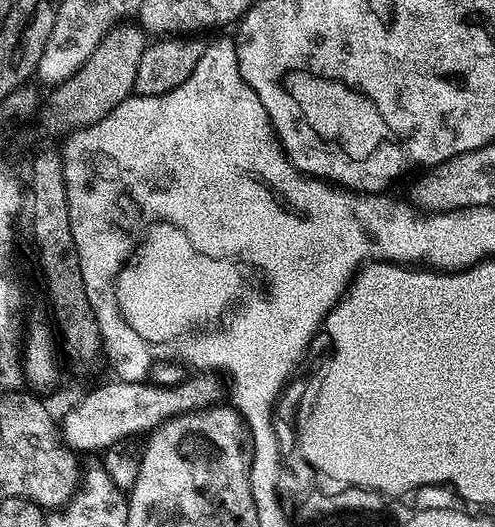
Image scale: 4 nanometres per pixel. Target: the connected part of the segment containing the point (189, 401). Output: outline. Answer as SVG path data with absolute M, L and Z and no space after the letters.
M193 373L190 379L177 383L174 387L160 387L157 383L142 381L139 383L123 383L112 381L102 387L89 389L79 402L77 408L67 413L59 423L59 430L68 447L78 453L84 451L104 452L117 441L127 437L141 437L158 427L167 419L191 411L204 411L222 402L226 398L227 383L217 373Z

